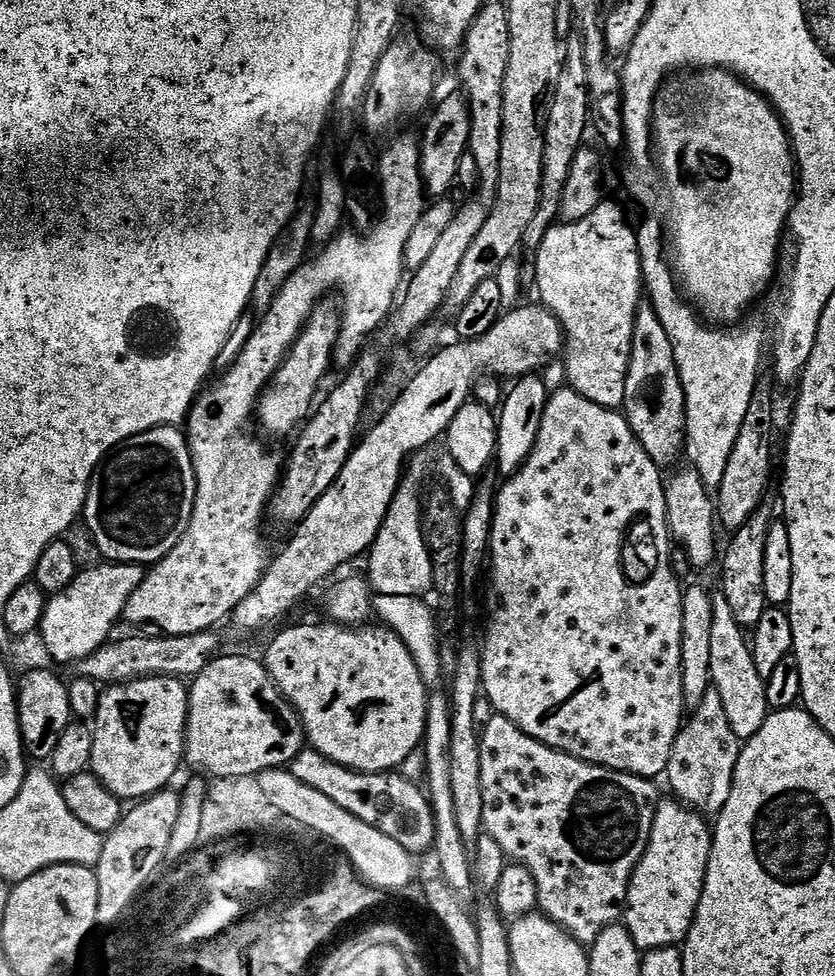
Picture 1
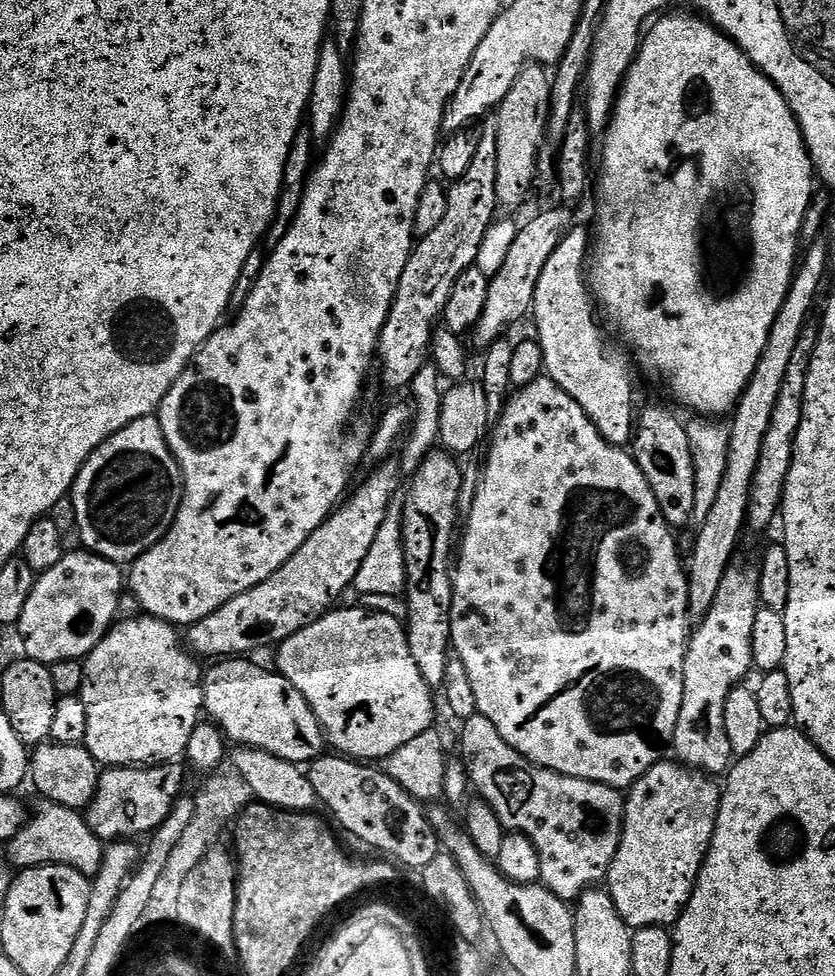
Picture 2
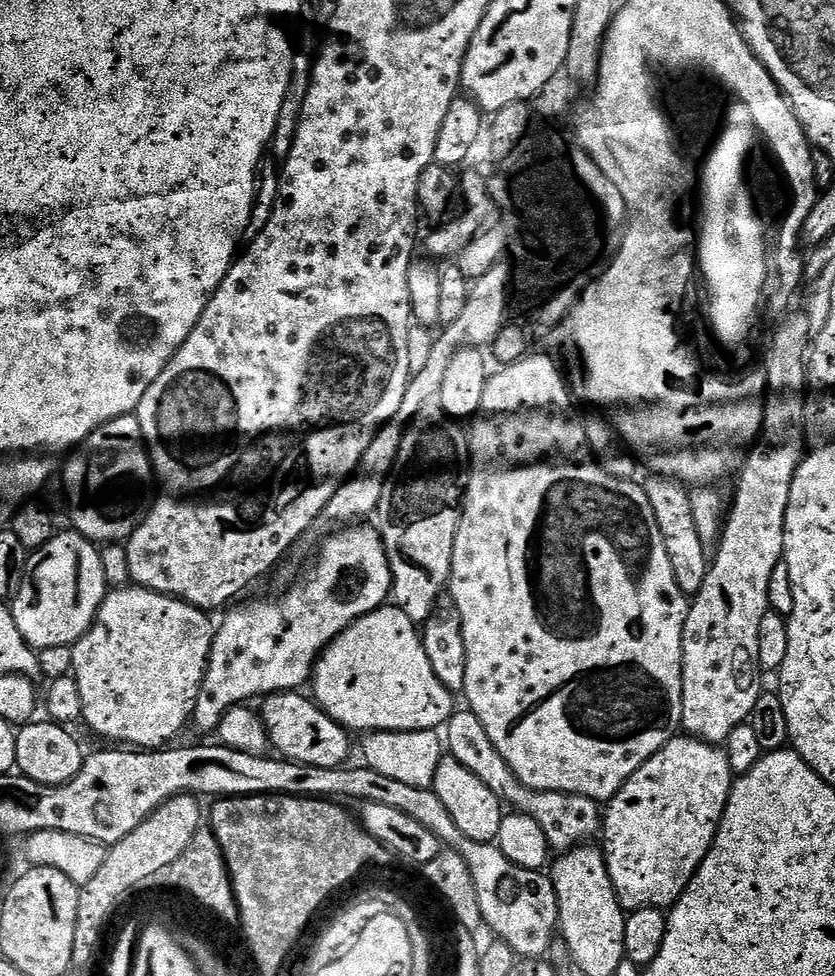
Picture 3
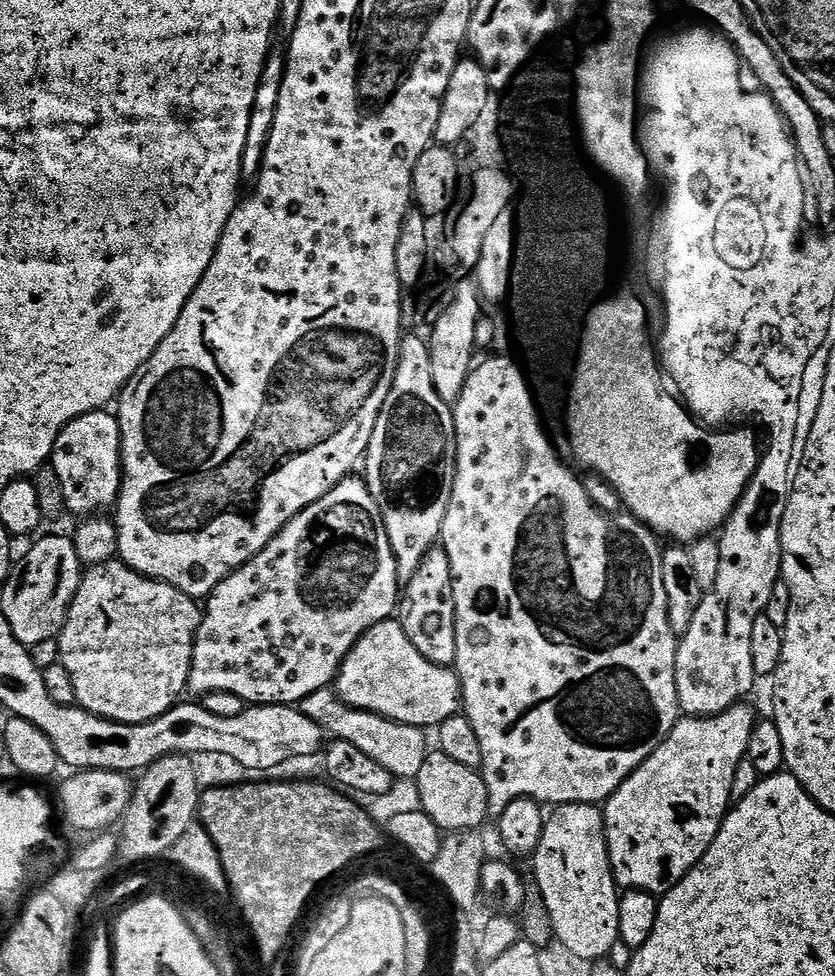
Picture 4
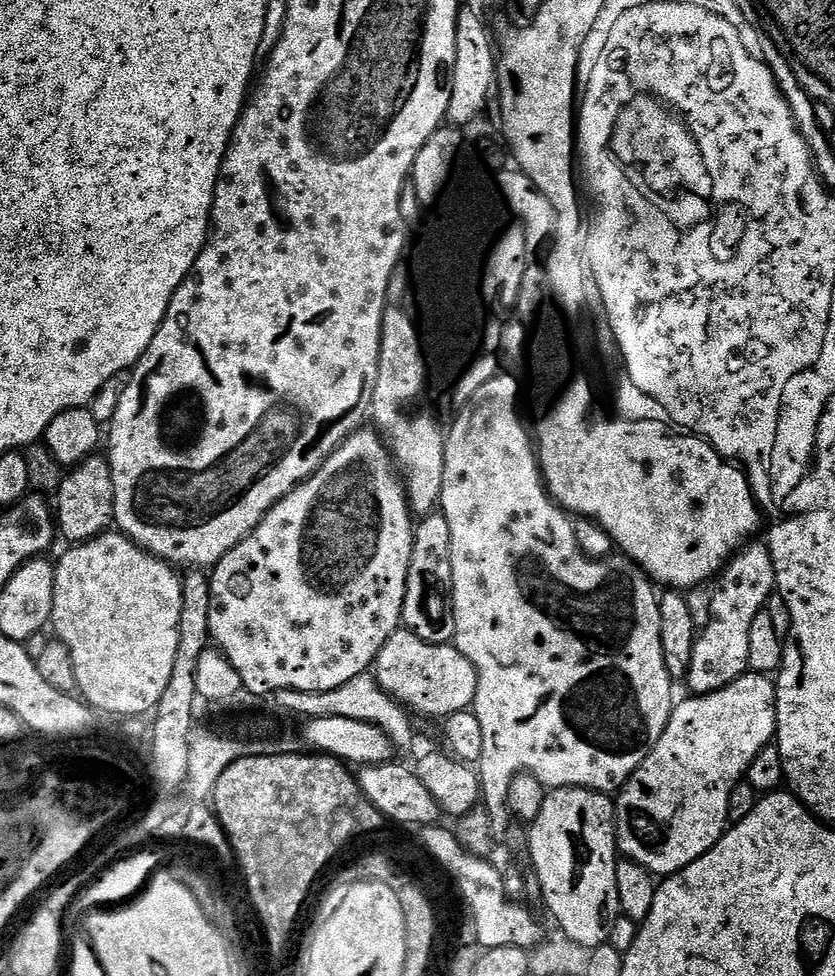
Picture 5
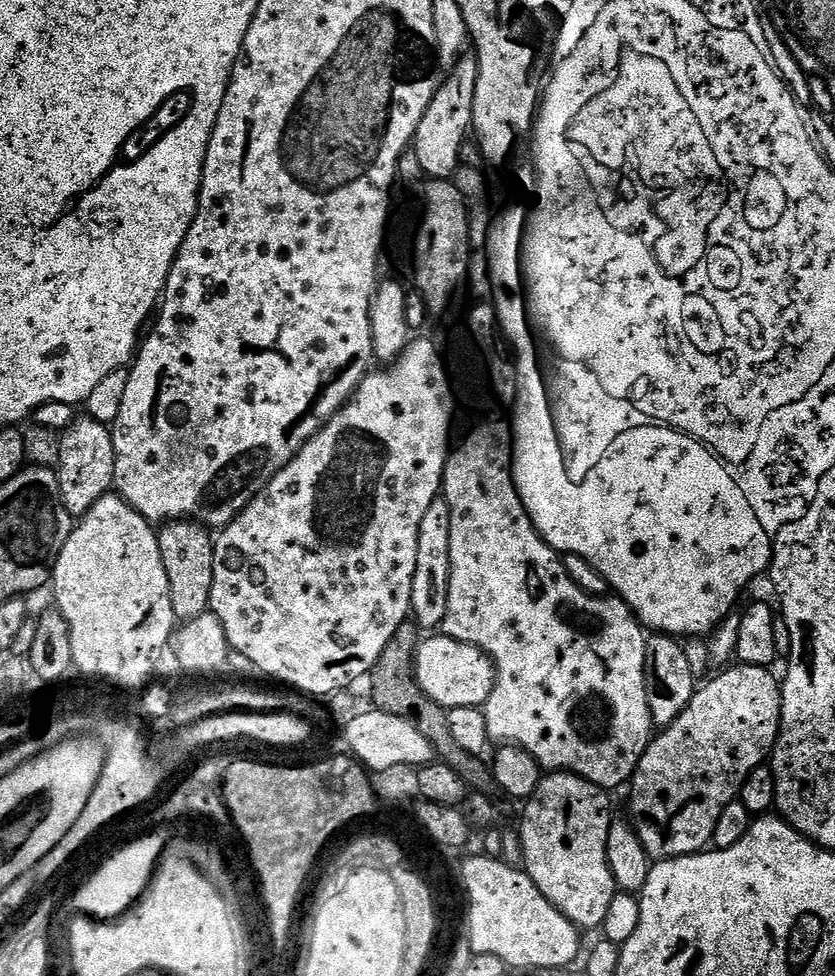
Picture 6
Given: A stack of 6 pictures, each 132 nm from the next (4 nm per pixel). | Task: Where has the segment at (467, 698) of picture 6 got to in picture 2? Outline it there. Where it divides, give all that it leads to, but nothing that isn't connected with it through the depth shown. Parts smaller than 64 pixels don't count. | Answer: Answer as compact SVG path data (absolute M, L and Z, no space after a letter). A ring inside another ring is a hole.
M361 606L339 608L325 612L319 620L280 643L275 667L306 698L324 727L327 743L331 747L333 744L337 753L357 762L384 762L411 739L433 727L434 692L414 663L401 617Z

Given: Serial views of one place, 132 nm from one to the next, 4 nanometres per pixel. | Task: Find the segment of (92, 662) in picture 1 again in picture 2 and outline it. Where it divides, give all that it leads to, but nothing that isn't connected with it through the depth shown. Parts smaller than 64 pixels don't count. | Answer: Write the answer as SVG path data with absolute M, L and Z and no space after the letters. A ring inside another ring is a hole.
M385 459L376 466L361 482L360 489L353 491L270 578L230 598L230 602L214 610L214 614L187 625L187 647L200 658L240 658L267 644L278 646L298 630L319 620L347 588L353 587L359 567L386 520L388 508L397 499L400 480L401 465L395 459Z

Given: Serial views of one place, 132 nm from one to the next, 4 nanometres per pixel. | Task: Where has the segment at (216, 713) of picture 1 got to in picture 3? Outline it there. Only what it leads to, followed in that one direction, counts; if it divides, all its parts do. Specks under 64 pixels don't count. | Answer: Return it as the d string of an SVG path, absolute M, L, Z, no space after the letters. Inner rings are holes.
M299 691L294 692L276 692L273 696L265 696L262 700L264 710L262 717L264 719L265 730L273 749L283 759L293 760L296 764L305 764L306 766L318 766L319 768L342 768L349 763L348 755L352 752L352 740L347 728L343 728L338 722L331 720L324 709L316 703L315 699L308 700Z

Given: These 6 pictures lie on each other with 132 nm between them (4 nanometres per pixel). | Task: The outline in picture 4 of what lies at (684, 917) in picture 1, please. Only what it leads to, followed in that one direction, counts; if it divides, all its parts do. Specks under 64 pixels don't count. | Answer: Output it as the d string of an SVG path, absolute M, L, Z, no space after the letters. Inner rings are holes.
M741 702L717 716L684 716L677 720L658 750L635 768L603 805L612 877L621 889L653 894L669 892L706 854L733 803L734 770L748 755L750 736L758 719L748 706Z

